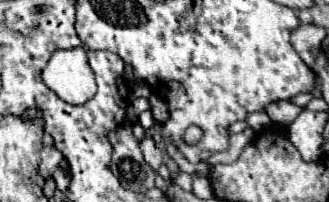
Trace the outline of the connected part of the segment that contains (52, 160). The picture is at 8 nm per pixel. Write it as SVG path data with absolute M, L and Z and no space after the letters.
M44 145L40 157L42 157L42 161L40 161L40 169L38 169L38 171L40 171L40 175L42 175L44 179L48 179L48 177L56 171L56 167L60 165L60 161L62 161L62 153L60 153L56 147L48 147L48 145Z

